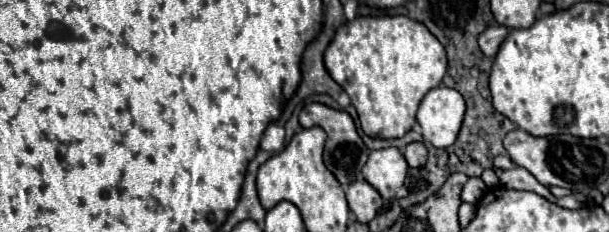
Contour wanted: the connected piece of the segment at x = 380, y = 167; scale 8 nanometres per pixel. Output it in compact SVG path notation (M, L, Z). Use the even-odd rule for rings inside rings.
M381 148L369 154L363 178L373 184L385 200L395 200L407 196L407 168L409 166L397 148Z

